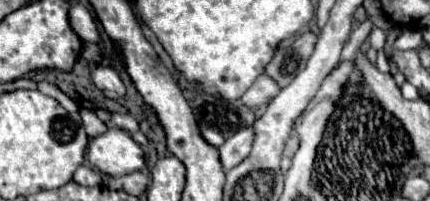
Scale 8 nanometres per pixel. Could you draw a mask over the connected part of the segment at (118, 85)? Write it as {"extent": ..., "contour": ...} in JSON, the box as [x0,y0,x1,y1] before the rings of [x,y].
{"extent":[93,67,125,99],"contour":[[[97,67],[93,71],[93,83],[99,91],[103,91],[109,99],[119,99],[125,95],[125,85],[119,75],[109,67]]]}

